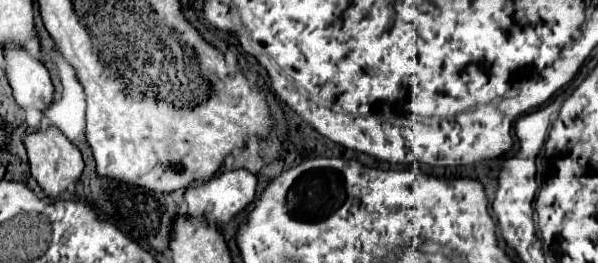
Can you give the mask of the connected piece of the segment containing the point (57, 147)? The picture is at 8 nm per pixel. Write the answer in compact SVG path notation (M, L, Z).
M49 127L47 131L25 135L23 143L25 143L29 165L31 165L31 175L39 183L39 187L43 189L43 193L47 197L55 199L61 193L65 193L71 185L79 183L81 173L83 173L81 153L79 153L79 149L57 127Z

